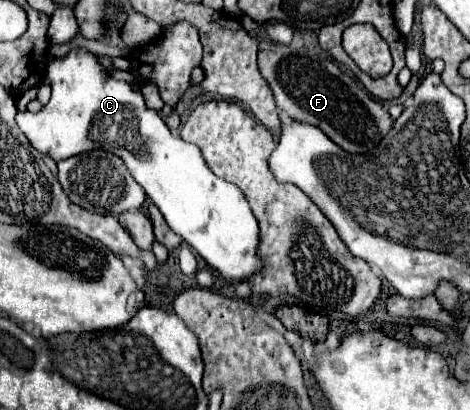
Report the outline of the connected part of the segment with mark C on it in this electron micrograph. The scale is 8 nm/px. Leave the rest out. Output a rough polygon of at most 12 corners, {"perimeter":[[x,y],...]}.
{"perimeter":[[95,54],[17,112],[55,162],[107,150],[229,282],[263,266],[245,196]]}

